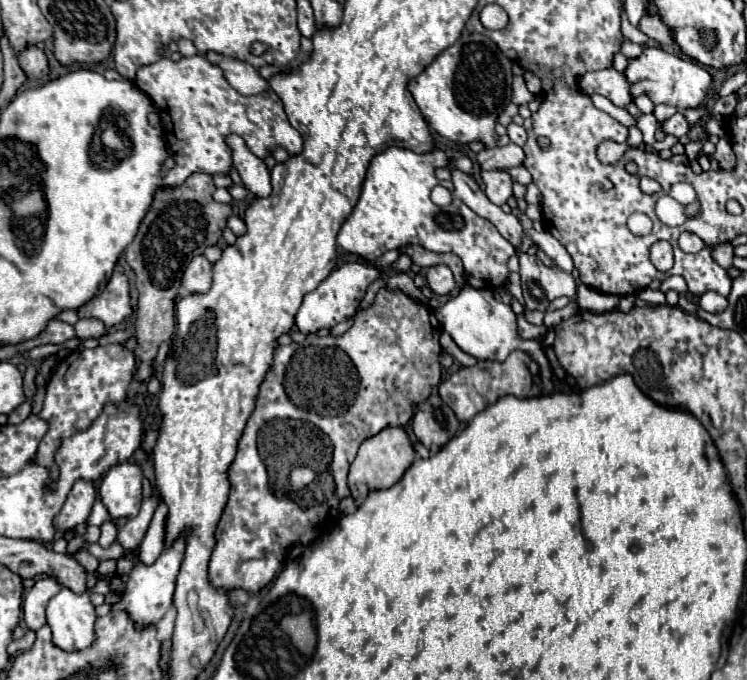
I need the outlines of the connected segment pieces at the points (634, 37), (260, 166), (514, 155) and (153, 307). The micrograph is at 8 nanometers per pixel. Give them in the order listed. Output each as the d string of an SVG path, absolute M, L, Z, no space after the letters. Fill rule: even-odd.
M622 9L622 15L620 15L620 19L622 19L622 35L626 37L626 39L630 39L632 43L640 43L640 45L646 45L646 41L648 41L648 37L644 35L644 33L640 33L630 21L628 21L628 15L624 13L624 9Z
M228 135L226 143L232 149L234 167L238 169L244 187L252 191L256 197L268 197L272 193L272 185L270 185L270 171L264 165L264 161L252 155L252 151L248 151L248 145L240 135Z
M516 143L504 147L492 147L478 153L478 163L482 169L512 169L524 163L524 149Z
M208 173L190 175L178 187L162 187L156 191L154 201L140 223L140 229L134 241L128 245L124 257L126 263L136 273L136 287L138 287L138 311L136 311L136 325L134 335L138 339L138 349L134 351L140 357L140 367L136 369L136 377L140 381L150 377L150 365L156 357L156 351L162 341L170 341L174 335L176 319L174 319L174 305L180 289L182 267L192 261L192 257L202 255L208 245L214 245L222 229L226 227L226 219L232 213L228 205L216 203L212 199L214 183Z

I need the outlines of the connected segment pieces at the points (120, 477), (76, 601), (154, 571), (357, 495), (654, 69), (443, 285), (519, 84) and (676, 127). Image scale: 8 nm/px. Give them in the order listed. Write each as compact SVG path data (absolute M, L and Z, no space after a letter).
M116 463L112 465L98 487L100 499L106 505L112 519L136 517L142 505L142 467L138 463Z
M62 589L46 605L46 621L52 629L52 643L62 651L82 651L96 641L96 613L90 595L76 595Z
M184 537L176 539L174 545L170 545L170 547L164 547L164 551L160 553L160 557L156 559L154 565L146 567L142 563L138 563L130 571L130 581L126 585L126 591L122 593L122 599L116 603L116 607L126 611L138 629L156 625L170 609L174 587L176 587L176 575L180 571L182 557L184 557Z
M386 427L378 435L366 439L360 445L358 455L356 455L354 463L350 465L350 473L348 473L348 487L350 487L350 493L356 501L356 505L362 505L370 491L386 489L386 487L392 487L394 483L398 483L414 459L416 459L416 453L412 449L410 437L406 435L406 431L402 427Z
M644 47L640 57L628 59L624 77L630 83L630 91L632 91L634 99L640 95L648 95L654 105L666 103L666 105L674 105L678 109L698 107L706 99L710 83L712 83L710 73L706 69L702 69L698 63L670 55L660 47Z
M434 265L434 267L430 267L428 273L426 273L426 281L428 281L428 287L436 295L448 295L456 287L454 275L452 275L452 271L446 265Z
M514 75L514 97L512 97L512 103L516 105L522 105L522 103L530 103L534 99L534 95L524 87L524 77L522 75Z
M678 111L674 117L670 117L666 123L664 123L664 131L668 135L674 135L674 137L682 137L688 133L688 121L684 117L682 111Z

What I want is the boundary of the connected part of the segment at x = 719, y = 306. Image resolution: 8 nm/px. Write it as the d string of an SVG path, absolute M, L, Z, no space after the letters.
M708 291L700 297L700 307L710 313L720 313L724 311L726 305L728 305L728 299L724 295L716 295L716 291Z

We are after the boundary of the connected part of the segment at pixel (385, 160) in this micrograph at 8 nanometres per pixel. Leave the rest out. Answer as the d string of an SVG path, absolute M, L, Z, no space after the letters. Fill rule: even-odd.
M388 147L378 153L370 161L362 195L338 233L338 245L368 261L382 257L384 249L404 245L420 245L434 253L456 253L464 263L470 285L492 291L500 289L508 281L508 259L514 255L514 247L490 221L476 215L460 199L454 197L450 205L436 207L430 199L430 191L436 185L454 191L454 185L452 181L436 179L432 165L446 163L440 163L434 155L416 155L404 147Z

